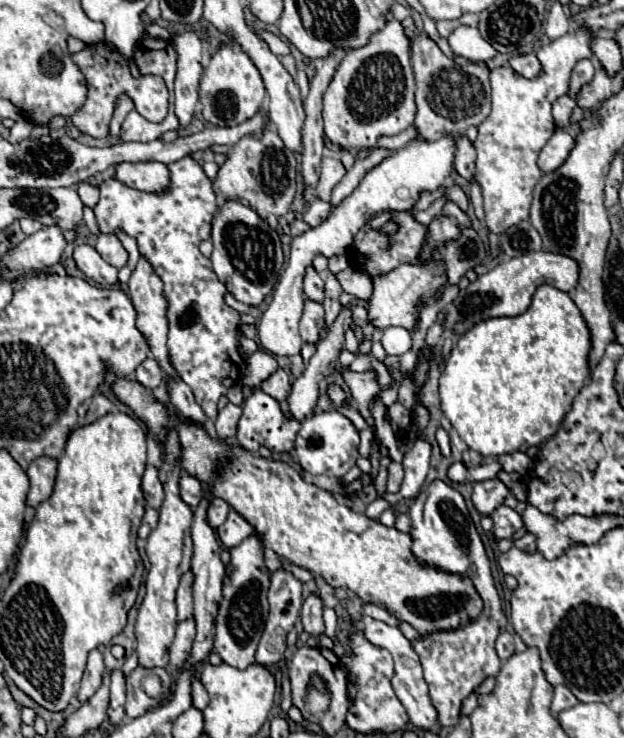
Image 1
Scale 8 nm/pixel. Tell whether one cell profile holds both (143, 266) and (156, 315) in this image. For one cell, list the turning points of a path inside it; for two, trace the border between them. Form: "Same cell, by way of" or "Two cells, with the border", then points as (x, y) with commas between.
Same cell, by way of (149, 298)

